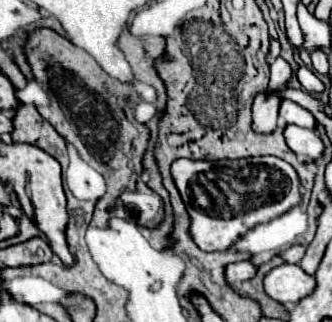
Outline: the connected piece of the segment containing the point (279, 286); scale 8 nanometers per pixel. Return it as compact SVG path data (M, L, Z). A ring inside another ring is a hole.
M281 264L265 276L263 288L275 302L291 306L313 292L315 276L305 274L297 264Z

